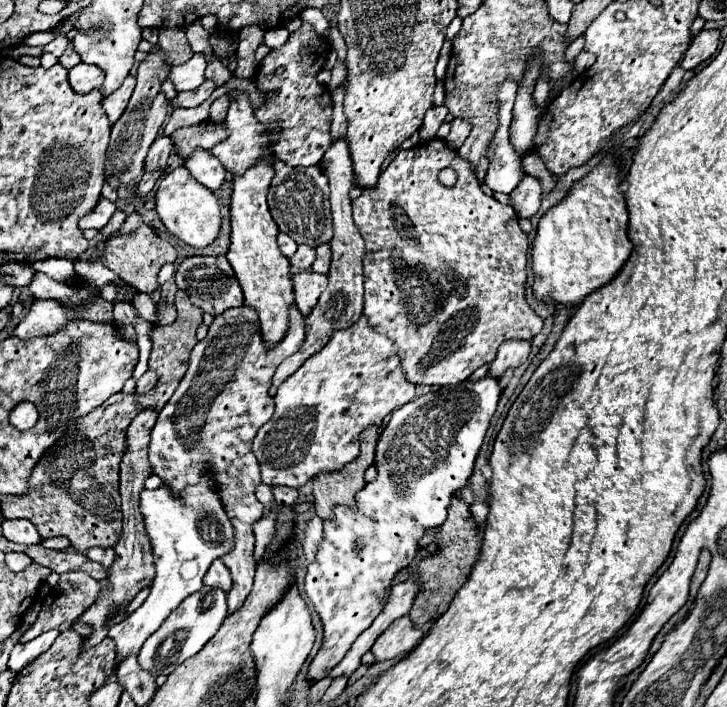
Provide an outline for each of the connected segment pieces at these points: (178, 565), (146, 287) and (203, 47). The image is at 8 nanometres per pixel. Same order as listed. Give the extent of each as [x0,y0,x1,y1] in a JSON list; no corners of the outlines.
[[107,472,233,658],[103,224,177,294],[186,20,215,62]]

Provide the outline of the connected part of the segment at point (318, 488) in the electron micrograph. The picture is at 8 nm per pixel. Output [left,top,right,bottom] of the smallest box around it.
[313,428,381,520]

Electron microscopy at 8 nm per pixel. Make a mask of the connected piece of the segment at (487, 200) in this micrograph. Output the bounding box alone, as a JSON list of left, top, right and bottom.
[353,138,543,386]

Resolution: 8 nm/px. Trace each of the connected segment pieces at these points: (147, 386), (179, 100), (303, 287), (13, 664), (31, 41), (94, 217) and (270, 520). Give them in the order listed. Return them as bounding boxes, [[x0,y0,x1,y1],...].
[[137,370,157,394],[173,80,217,108],[293,272,327,316],[9,630,59,672],[25,30,57,46],[79,198,115,230],[253,510,277,563]]

